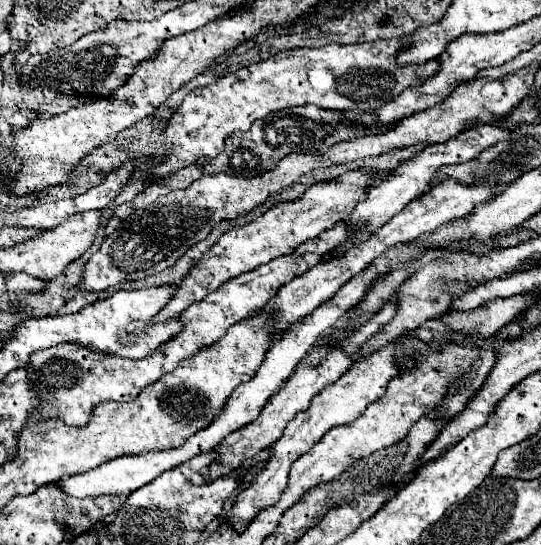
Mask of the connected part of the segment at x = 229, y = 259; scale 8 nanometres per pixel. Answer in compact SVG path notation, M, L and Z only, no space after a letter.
M345 173L345 177L339 177L337 181L315 183L307 187L301 199L295 199L289 203L277 203L271 209L267 209L261 217L241 227L231 225L219 237L219 241L209 251L205 251L197 263L193 263L193 267L187 271L183 281L177 285L171 301L163 307L161 313L157 313L155 321L167 321L171 317L177 317L185 307L189 307L193 301L201 301L207 293L215 291L221 283L241 273L253 271L275 257L289 255L301 243L331 229L335 223L345 219L349 211L353 211L353 207L357 205L357 199L361 199L361 187L365 187L365 183L373 179L373 175L379 175L379 173Z

